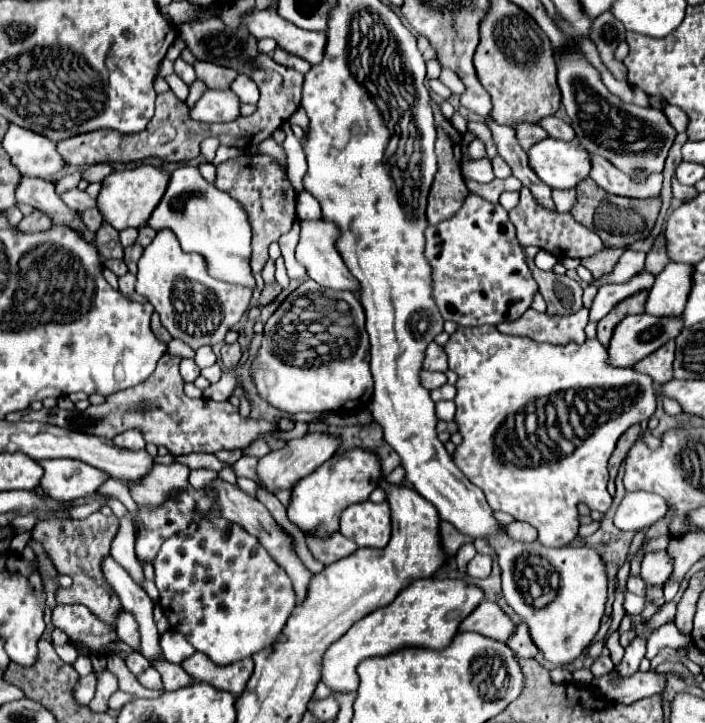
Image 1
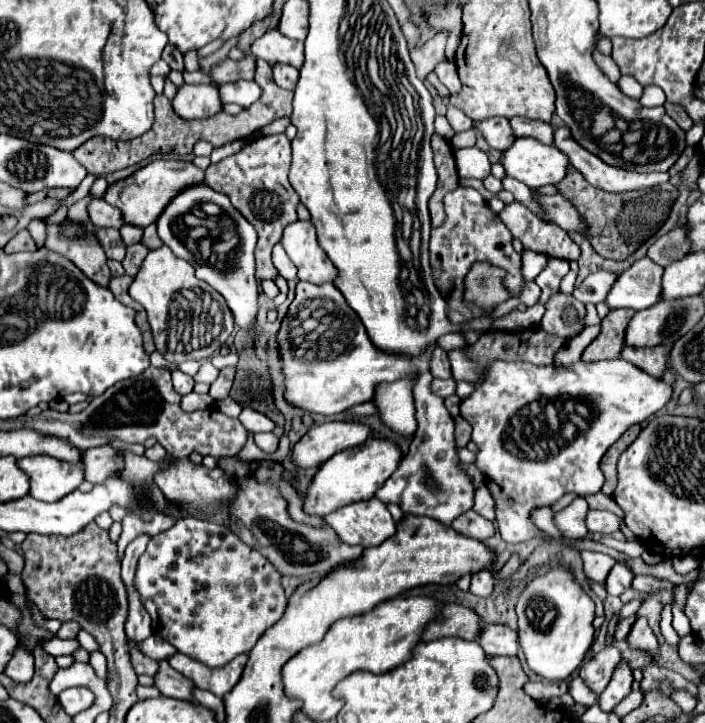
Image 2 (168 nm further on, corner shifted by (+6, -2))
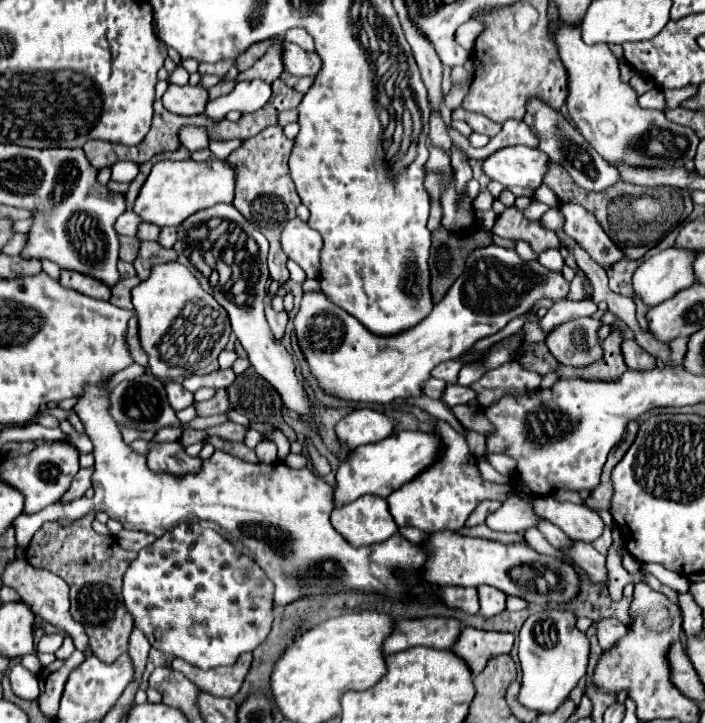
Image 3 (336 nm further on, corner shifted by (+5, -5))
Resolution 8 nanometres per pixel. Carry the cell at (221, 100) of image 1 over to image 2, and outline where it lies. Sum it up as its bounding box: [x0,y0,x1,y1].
[173,85,223,119]

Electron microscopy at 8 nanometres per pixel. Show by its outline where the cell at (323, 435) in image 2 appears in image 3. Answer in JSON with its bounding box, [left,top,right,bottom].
[336,408,396,448]

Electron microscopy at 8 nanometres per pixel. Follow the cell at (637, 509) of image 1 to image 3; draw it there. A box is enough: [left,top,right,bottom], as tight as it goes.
[534,496,604,542]

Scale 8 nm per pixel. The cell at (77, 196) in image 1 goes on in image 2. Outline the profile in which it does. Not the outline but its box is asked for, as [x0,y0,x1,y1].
[87,199,123,229]

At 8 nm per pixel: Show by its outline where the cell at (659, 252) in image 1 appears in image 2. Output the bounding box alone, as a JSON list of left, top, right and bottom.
[647,227,689,267]

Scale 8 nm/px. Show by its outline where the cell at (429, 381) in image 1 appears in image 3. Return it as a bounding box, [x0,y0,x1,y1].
[442,384,476,408]

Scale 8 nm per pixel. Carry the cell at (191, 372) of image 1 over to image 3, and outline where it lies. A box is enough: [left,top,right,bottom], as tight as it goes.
[166,382,194,412]

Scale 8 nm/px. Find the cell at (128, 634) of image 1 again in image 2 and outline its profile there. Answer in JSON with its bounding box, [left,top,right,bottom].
[127,641,157,675]

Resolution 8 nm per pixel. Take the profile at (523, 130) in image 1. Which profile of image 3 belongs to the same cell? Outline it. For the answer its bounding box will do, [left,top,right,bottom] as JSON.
[452,108,502,138]

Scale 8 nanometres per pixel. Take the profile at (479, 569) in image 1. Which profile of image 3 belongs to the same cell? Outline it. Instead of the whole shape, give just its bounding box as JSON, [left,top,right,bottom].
[478,586,506,618]

